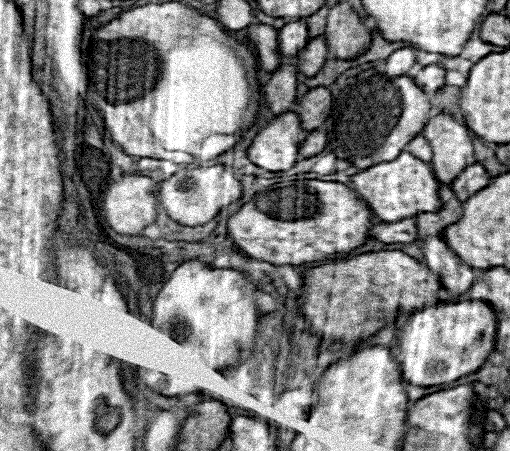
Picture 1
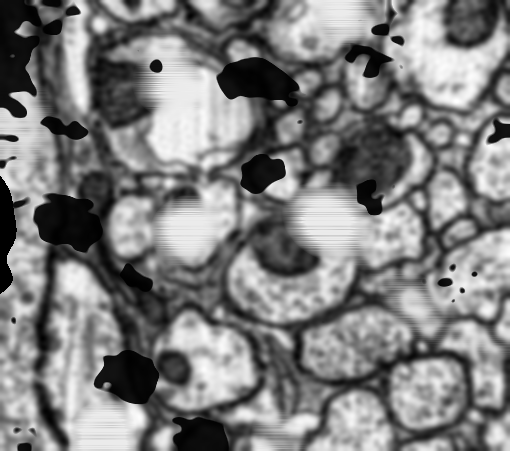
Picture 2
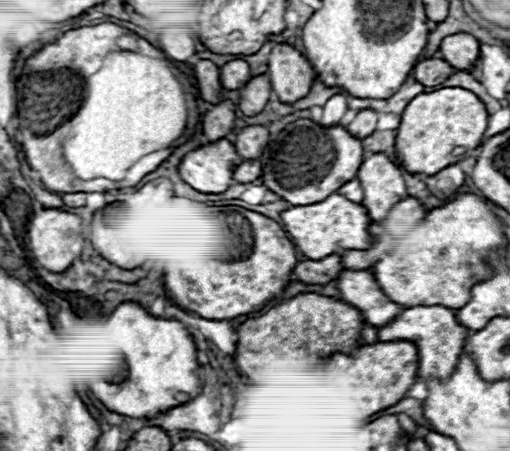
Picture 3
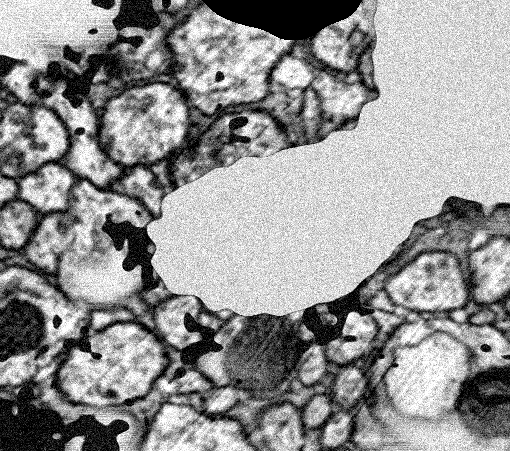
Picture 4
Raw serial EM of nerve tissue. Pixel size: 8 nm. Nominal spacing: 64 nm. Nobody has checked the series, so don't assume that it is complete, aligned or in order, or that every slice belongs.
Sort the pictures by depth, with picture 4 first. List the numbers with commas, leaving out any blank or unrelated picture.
4, 1, 2, 3

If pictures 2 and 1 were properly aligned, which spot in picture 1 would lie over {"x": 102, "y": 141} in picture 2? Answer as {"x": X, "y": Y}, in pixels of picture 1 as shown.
{"x": 99, "y": 117}

